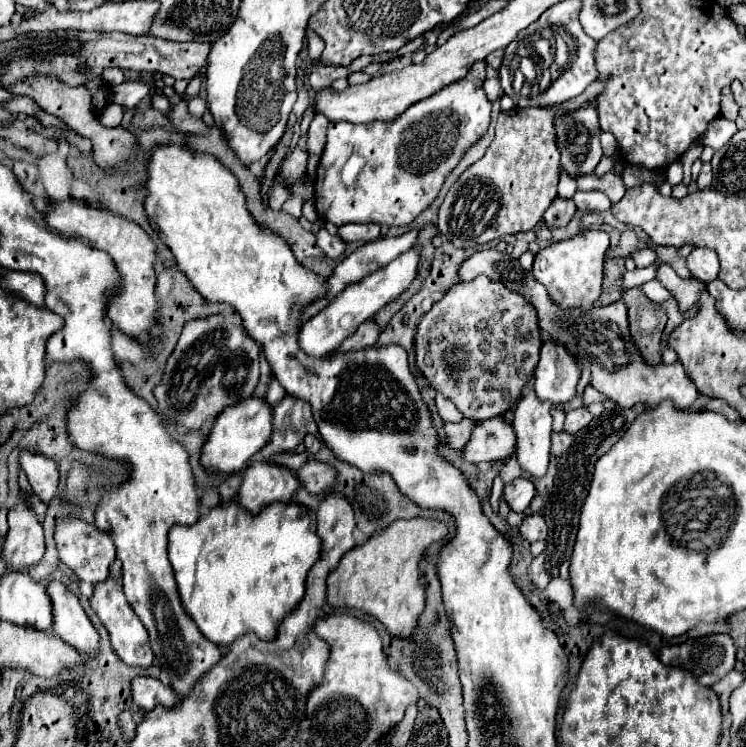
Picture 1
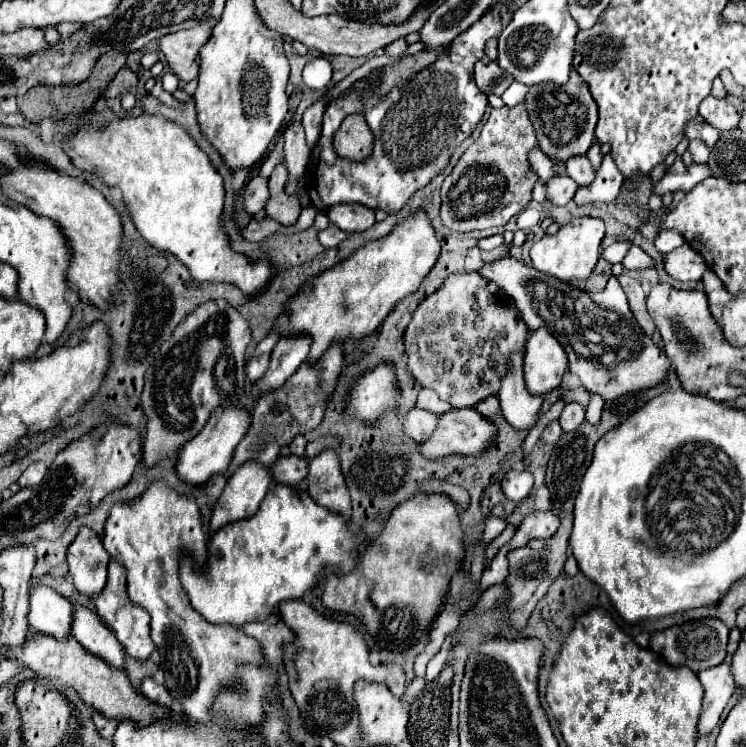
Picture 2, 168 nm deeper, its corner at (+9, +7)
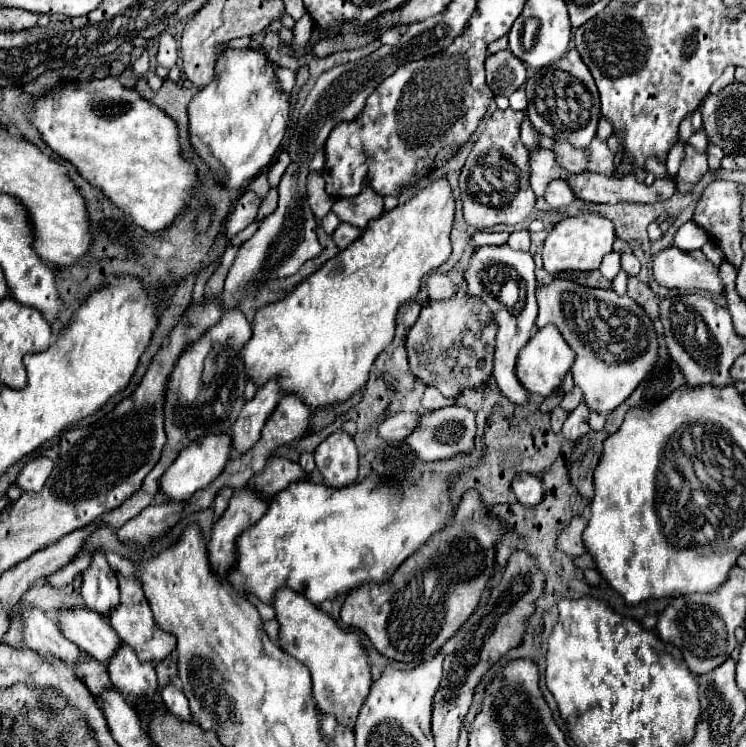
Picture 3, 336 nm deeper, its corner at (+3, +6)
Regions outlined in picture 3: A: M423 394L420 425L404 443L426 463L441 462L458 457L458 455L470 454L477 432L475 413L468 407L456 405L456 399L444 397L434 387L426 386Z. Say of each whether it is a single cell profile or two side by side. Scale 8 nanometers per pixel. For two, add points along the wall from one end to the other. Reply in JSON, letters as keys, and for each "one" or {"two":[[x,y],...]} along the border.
{"A":{"two":[[455,405],[439,408],[423,411]]}}

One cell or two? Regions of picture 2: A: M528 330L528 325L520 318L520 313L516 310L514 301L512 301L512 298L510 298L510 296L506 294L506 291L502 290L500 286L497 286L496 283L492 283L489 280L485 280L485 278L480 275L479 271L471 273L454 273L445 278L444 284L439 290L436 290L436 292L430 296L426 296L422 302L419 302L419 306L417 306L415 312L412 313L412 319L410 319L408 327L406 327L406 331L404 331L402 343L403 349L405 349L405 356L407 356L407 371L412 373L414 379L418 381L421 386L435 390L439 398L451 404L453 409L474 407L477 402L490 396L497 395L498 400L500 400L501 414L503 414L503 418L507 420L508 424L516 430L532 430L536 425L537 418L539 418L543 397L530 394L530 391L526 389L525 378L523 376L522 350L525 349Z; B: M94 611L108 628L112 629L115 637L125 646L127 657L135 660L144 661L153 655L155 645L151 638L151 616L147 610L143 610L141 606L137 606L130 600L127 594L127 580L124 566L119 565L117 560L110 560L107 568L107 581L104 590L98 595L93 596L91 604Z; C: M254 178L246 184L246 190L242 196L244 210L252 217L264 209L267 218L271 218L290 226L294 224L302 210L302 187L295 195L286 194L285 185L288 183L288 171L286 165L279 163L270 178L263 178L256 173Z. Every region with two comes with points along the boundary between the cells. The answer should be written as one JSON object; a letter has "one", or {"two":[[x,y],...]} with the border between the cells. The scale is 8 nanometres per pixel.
{"A":{"two":[[521,350],[515,350],[510,355],[497,394]]},"B":"one","C":{"two":[[268,179],[269,197],[263,208]]}}

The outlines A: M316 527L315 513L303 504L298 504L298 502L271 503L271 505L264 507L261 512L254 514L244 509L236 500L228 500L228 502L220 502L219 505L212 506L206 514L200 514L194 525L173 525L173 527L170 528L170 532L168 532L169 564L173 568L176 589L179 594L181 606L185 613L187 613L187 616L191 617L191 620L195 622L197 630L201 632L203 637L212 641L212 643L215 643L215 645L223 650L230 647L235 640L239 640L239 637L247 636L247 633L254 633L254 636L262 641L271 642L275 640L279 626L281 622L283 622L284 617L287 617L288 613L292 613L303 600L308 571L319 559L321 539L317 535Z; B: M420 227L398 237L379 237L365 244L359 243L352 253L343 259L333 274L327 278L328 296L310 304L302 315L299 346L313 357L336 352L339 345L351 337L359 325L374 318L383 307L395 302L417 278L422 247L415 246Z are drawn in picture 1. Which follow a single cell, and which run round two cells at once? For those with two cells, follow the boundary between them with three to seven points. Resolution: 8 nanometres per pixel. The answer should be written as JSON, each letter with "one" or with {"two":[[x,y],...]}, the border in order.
{"A":"one","B":{"two":[[414,246],[401,252],[395,258],[355,282],[347,284],[322,309],[302,322]]}}

